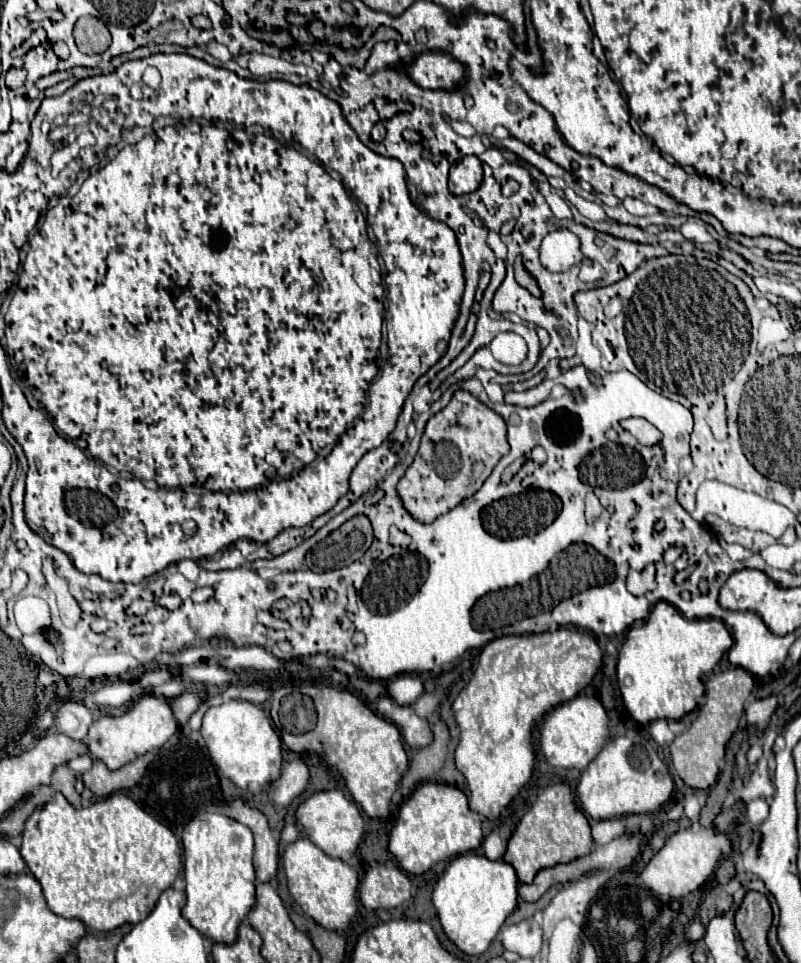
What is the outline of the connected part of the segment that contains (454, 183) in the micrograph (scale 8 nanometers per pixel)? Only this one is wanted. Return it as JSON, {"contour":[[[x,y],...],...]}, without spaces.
{"contour":[[[463,156],[449,170],[449,192],[453,196],[463,196],[475,192],[483,180],[481,160],[477,156]]]}

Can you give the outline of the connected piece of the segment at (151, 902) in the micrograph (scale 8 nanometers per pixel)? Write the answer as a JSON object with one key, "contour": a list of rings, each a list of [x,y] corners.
{"contour":[[[55,794],[47,804],[39,806],[27,820],[21,840],[21,856],[43,886],[43,894],[51,912],[63,918],[77,918],[85,926],[109,932],[121,924],[141,922],[155,906],[159,894],[173,886],[181,870],[181,850],[173,832],[141,810],[125,794],[113,794],[89,808],[73,808],[63,794]]]}

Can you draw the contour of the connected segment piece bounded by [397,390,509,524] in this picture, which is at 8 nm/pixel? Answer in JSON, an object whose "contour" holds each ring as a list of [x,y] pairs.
{"contour":[[[457,390],[453,394],[451,402],[443,410],[439,410],[435,416],[429,418],[429,422],[425,426],[425,434],[421,438],[419,452],[417,452],[413,464],[407,468],[405,476],[397,484],[397,492],[403,500],[403,506],[417,520],[427,522],[427,524],[433,522],[437,516],[445,514],[447,510],[455,508],[465,498],[475,494],[481,488],[481,484],[487,480],[487,476],[493,472],[499,458],[505,456],[507,452],[509,452],[507,422],[499,414],[495,414],[495,410],[491,410],[479,398],[475,398],[471,392]]]}

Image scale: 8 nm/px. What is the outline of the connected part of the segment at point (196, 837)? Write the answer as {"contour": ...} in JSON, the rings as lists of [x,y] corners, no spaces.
{"contour":[[[203,812],[195,816],[183,830],[183,850],[185,850],[185,894],[187,904],[183,916],[203,934],[215,942],[233,942],[237,938],[237,926],[241,918],[255,904],[255,870],[253,870],[253,834],[245,824],[239,824],[223,814]]]}

